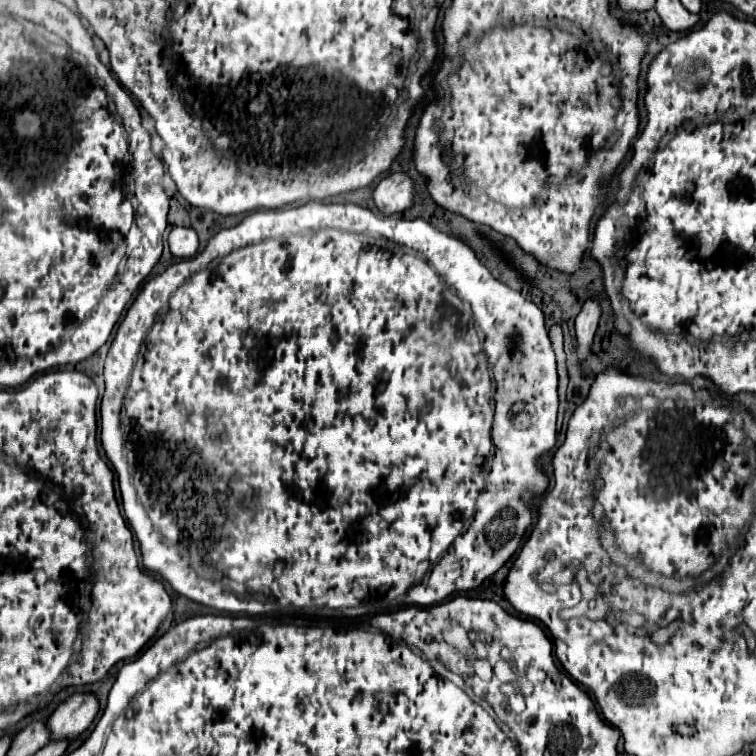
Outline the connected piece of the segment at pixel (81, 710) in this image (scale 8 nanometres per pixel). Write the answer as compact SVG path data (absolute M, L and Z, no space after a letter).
M72 693L54 709L48 719L52 741L78 737L94 721L98 707L98 697L94 693Z

